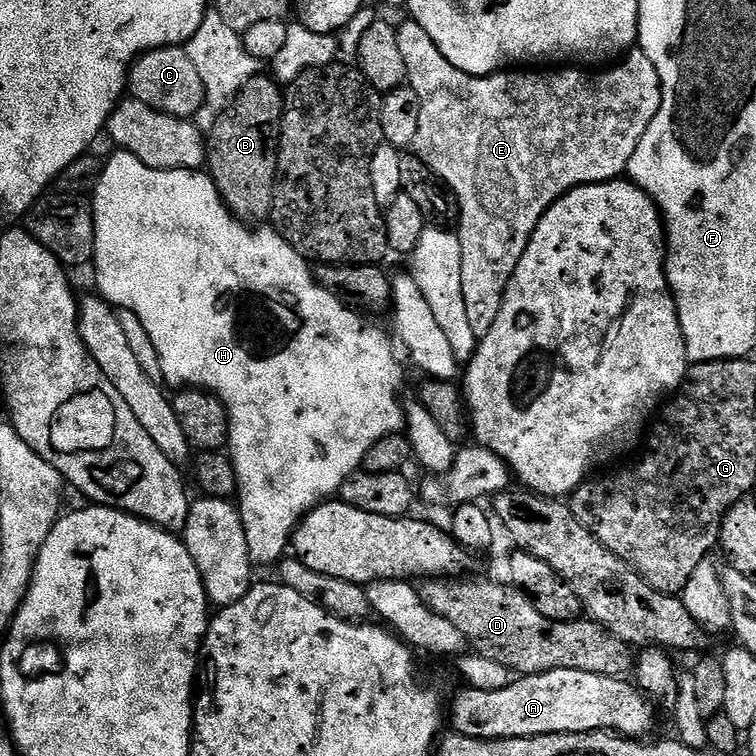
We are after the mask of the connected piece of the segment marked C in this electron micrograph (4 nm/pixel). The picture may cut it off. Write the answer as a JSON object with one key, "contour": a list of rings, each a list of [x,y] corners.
{"contour":[[[183,47],[155,48],[137,56],[128,71],[128,87],[131,99],[146,102],[154,110],[167,116],[192,118],[204,104],[204,86],[198,70]]]}

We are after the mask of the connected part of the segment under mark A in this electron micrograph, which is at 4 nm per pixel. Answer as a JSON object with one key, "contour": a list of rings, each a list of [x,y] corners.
{"contour":[[[550,670],[533,676],[520,676],[502,690],[487,692],[460,686],[446,712],[450,724],[452,720],[451,731],[479,740],[605,730],[629,738],[647,737],[644,735],[656,724],[657,709],[635,683],[628,681],[627,684],[626,681],[615,676],[586,674],[586,670]]]}

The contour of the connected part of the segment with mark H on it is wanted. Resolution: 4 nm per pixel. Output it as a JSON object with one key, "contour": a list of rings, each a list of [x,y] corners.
{"contour":[[[123,150],[113,151],[113,156],[108,161],[103,161],[100,178],[96,181],[96,187],[90,196],[92,206],[92,217],[94,218],[94,226],[96,227],[96,255],[94,257],[94,269],[96,268],[96,284],[99,295],[107,300],[113,308],[119,310],[125,308],[130,310],[130,314],[138,314],[138,322],[142,322],[142,326],[146,330],[146,334],[150,334],[150,342],[154,342],[154,350],[158,350],[158,362],[162,362],[162,374],[164,375],[163,383],[165,385],[173,384],[173,389],[180,390],[185,386],[190,388],[203,388],[206,392],[212,392],[226,406],[228,411],[228,430],[230,433],[230,459],[232,465],[236,468],[236,491],[239,499],[244,499],[244,505],[239,505],[238,511],[242,518],[242,526],[246,530],[246,542],[250,550],[250,558],[253,565],[272,564],[279,565],[280,561],[285,559],[286,553],[289,551],[292,542],[292,533],[296,527],[300,525],[300,520],[307,512],[317,508],[319,504],[325,503],[329,498],[335,497],[340,491],[342,482],[346,482],[346,478],[352,475],[363,465],[366,450],[370,450],[379,440],[387,436],[399,433],[404,427],[404,404],[400,400],[400,387],[404,384],[404,368],[400,365],[398,357],[392,353],[392,344],[388,341],[388,336],[376,324],[371,324],[367,315],[361,314],[354,307],[349,307],[344,301],[334,297],[327,292],[320,284],[317,283],[313,269],[308,269],[309,261],[301,256],[298,250],[294,250],[294,246],[290,246],[290,242],[286,242],[286,238],[282,238],[271,227],[260,226],[253,230],[249,225],[242,223],[233,216],[232,212],[224,204],[224,199],[218,194],[216,184],[211,176],[204,170],[193,170],[190,168],[179,168],[178,170],[158,170],[146,166],[138,158],[134,158],[134,154]]]}

